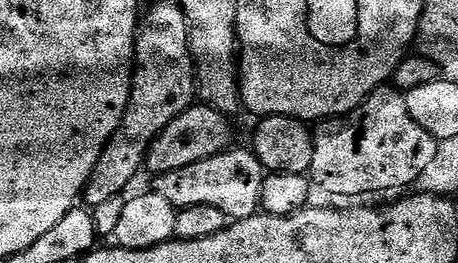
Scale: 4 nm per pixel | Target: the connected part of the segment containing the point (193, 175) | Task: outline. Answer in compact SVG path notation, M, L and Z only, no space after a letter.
M228 149L220 155L209 157L205 161L197 161L193 165L185 165L185 169L173 169L164 175L154 176L153 190L161 197L166 197L171 204L177 208L192 207L193 205L214 205L221 209L221 213L227 215L228 220L238 221L248 219L261 211L261 189L263 188L263 166L259 164L259 158L255 156L254 150L235 151Z

